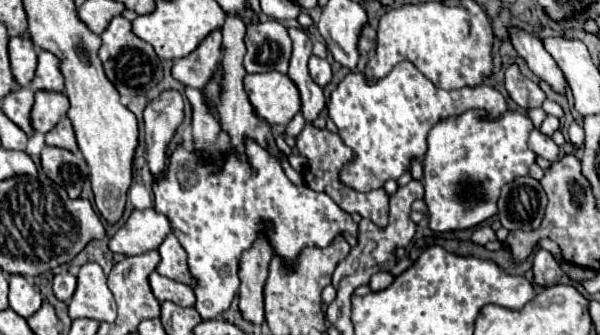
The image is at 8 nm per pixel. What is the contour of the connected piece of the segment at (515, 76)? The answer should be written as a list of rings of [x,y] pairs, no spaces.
[[[512,64],[512,66],[506,70],[506,80],[504,80],[504,84],[506,84],[506,90],[508,90],[510,98],[512,98],[518,106],[522,106],[522,108],[526,108],[526,110],[538,108],[538,106],[542,106],[542,102],[546,100],[546,96],[544,96],[544,92],[540,90],[540,86],[538,86],[536,82],[532,82],[532,80],[524,78],[524,76],[520,74],[520,70],[518,70],[516,64]]]

